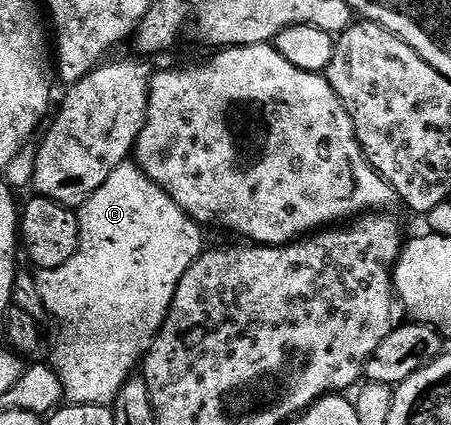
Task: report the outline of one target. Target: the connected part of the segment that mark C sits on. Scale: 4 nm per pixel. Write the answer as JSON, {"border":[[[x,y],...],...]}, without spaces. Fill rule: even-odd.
{"border":[[[132,160],[114,168],[106,184],[79,207],[78,213],[78,252],[74,252],[62,268],[40,270],[36,286],[49,316],[60,329],[50,365],[62,384],[65,399],[78,406],[111,407],[121,388],[133,377],[135,370],[132,369],[141,365],[153,338],[164,327],[164,318],[172,306],[182,276],[186,276],[205,249],[204,238],[198,223],[178,208],[172,197],[154,184],[150,176],[143,174]]]}

